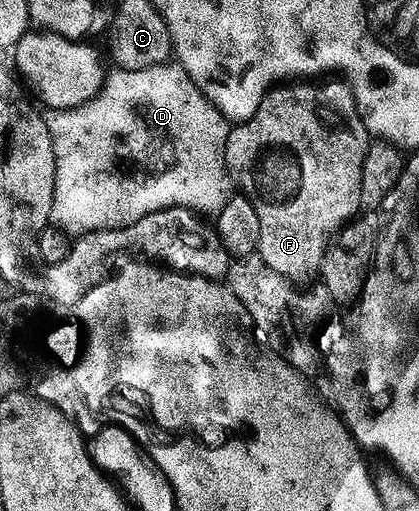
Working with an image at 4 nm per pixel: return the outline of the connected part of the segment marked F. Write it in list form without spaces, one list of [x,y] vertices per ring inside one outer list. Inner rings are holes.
[[[341,77],[326,79],[329,79],[326,83],[317,83],[321,81],[285,81],[280,85],[270,87],[263,97],[263,101],[259,101],[259,109],[255,109],[255,113],[251,113],[251,117],[234,122],[230,126],[227,145],[225,146],[225,164],[229,170],[230,180],[236,186],[237,183],[241,186],[238,187],[240,194],[249,198],[251,205],[255,205],[255,214],[259,216],[259,245],[257,251],[261,259],[267,261],[267,265],[271,265],[271,269],[275,269],[277,273],[283,273],[285,277],[294,281],[309,278],[309,280],[312,280],[320,272],[323,253],[326,245],[329,244],[329,240],[333,237],[333,232],[338,227],[348,223],[362,210],[361,194],[357,182],[363,178],[363,157],[367,157],[371,136],[363,125],[361,114],[357,111],[357,102],[353,96],[353,91],[349,88],[349,84]],[[325,163],[353,163],[353,171],[349,167],[343,168],[342,171],[336,171],[333,167],[325,168]]]

